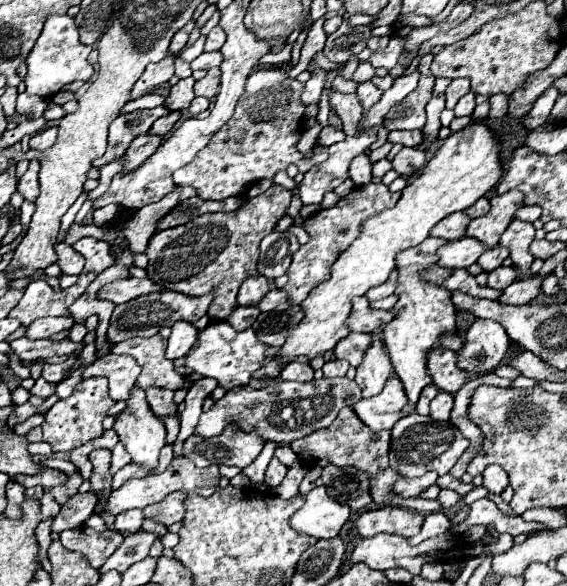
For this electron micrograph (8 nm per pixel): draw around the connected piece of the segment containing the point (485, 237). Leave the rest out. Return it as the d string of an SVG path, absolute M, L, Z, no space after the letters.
M509 191L503 195L495 195L491 199L491 211L469 223L467 237L481 239L487 245L497 245L499 237L503 235L507 225L513 221L521 205L523 205L523 193Z

